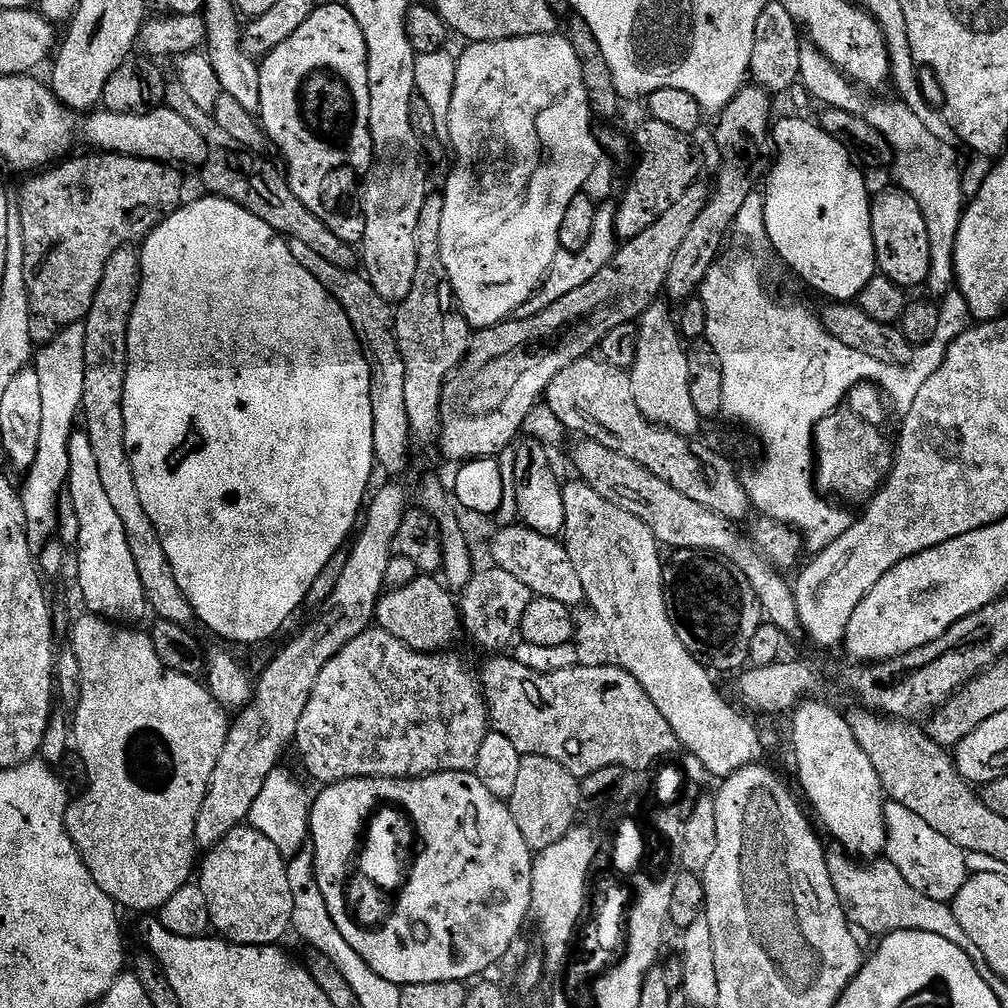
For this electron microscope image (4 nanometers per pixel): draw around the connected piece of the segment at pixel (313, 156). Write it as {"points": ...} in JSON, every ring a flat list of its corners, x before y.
{"points":[[321,3,306,18,306,22,303,22,302,26,299,26,298,30,290,35,290,38,273,49,269,56,263,57,259,67,261,74,261,110,258,119,264,125,264,131,267,132,269,141,274,145,274,148,277,148,284,155,284,160,288,163,288,168,286,167,288,185,294,190,298,202,302,202,302,206,306,206,306,210,310,210,310,214,318,214,318,218,322,218,322,222,326,222,326,226,330,226,330,230,334,230,334,234,338,234,338,238,342,238,342,242,353,246,363,245,364,235,366,234,366,218,358,203,358,189,361,187,362,177,372,166,372,135,370,134,368,55,366,54,366,38,362,38,362,26,358,26,358,22,354,22,354,14,350,14,350,10,344,7,343,3]]}

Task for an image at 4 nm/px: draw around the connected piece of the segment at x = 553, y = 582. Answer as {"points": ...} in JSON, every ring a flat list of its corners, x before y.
{"points":[[504,526,499,531,501,532,492,540,491,563,495,567,526,582,533,597,554,598,554,602,562,602,570,609,575,609,576,604,585,603,578,570,574,570,574,562,570,562,570,554,559,539,543,536,523,526]]}

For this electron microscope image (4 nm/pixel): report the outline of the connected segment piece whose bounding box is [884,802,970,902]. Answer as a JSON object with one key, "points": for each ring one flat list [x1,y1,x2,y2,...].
{"points":[[885,803,884,825,887,828,887,847,896,851,895,859,900,862,912,860,912,864,903,865,904,877,930,898,945,902,955,900,958,890,962,890,970,875,966,853,954,846,950,838,942,838,938,830,926,826,918,814,906,810,906,806,901,804]]}

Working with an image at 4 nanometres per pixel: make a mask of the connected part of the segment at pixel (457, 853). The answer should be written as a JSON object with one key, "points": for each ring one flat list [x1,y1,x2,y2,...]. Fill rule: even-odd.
{"points":[[439,772,433,776,426,776,418,780,384,780,381,784,372,784,376,788,376,800,404,800,408,808,412,808,412,816,420,820,420,836,424,836,424,856,420,856,420,864,416,864,416,872,412,872,412,884,408,884,408,892,404,892,404,900,400,900,400,916,388,924,388,932,360,932,356,924,348,924,348,911,346,910,345,888,341,884,324,884,322,894,325,895,326,906,333,916,333,920,342,937,346,938,350,946,362,956,363,961,371,970,381,978,398,985,417,984,418,982,472,982,483,977,487,968,492,968,512,948,516,935,524,928,524,919,529,919,532,911,532,861,534,853,532,848,522,838,522,830,518,830,518,822,510,814,507,803,499,800,472,772]]}

